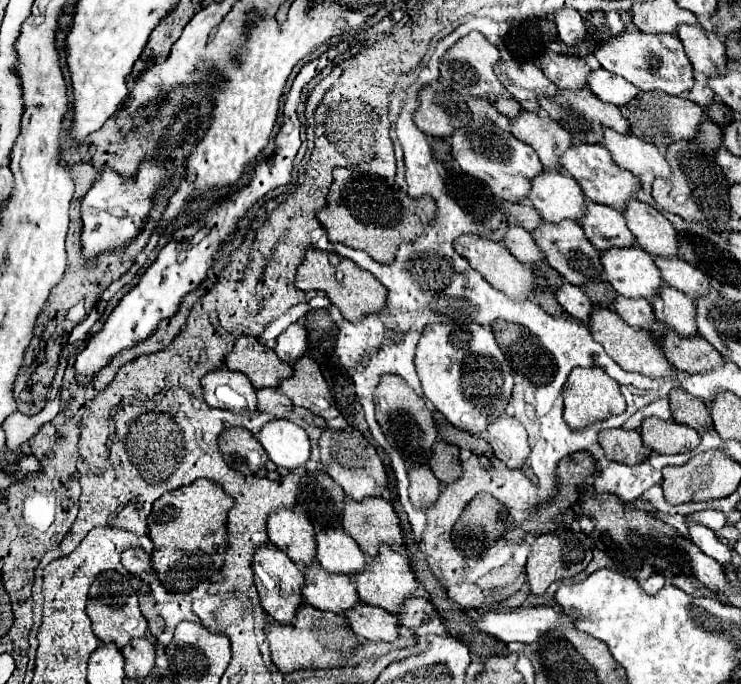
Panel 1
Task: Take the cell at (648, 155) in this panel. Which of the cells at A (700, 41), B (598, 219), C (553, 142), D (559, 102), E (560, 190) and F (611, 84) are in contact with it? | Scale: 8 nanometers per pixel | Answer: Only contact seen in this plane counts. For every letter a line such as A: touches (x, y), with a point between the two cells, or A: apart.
A: apart
B: apart
C: apart
D: touches (613, 130)
E: apart
F: apart

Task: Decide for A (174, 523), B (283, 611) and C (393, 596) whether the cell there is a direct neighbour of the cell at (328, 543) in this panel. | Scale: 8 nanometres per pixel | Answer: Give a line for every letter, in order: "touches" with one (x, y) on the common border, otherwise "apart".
A: apart
B: apart
C: touches (361, 571)

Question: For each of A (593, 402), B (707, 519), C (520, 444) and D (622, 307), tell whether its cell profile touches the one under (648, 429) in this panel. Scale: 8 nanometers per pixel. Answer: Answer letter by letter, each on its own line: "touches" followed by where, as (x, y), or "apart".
A: apart
B: apart
C: apart
D: apart

